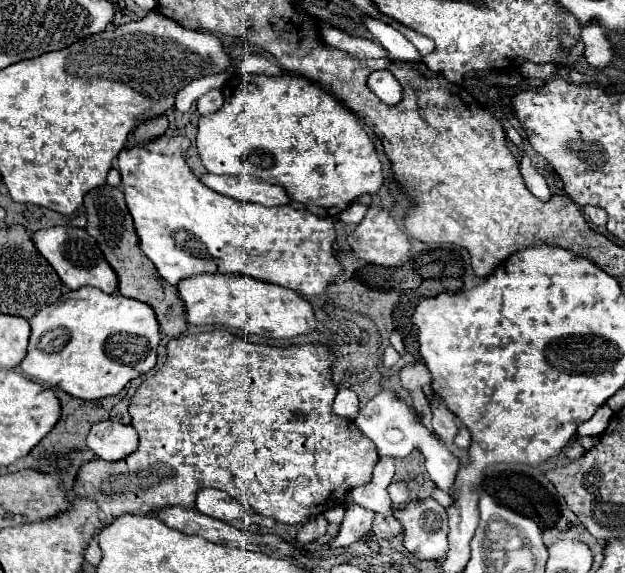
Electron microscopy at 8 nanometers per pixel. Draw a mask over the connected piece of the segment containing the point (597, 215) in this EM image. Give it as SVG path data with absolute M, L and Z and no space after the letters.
M586 206L586 218L596 226L606 226L606 214L598 206Z

